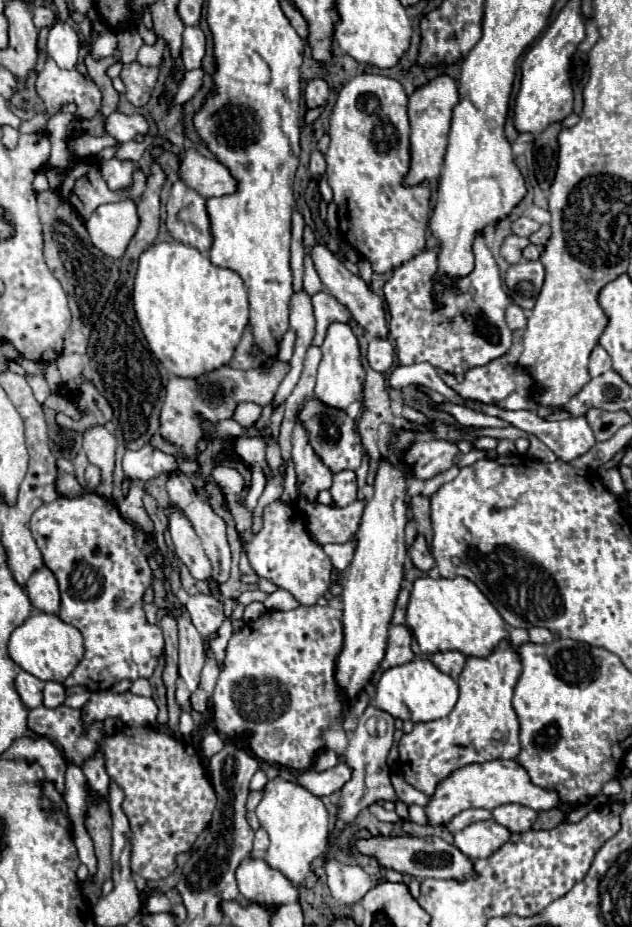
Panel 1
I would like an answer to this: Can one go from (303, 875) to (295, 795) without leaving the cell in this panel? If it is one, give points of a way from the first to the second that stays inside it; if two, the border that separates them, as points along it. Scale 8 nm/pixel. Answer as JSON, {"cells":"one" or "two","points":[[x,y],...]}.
{"cells":"one","points":[[301,862]]}

